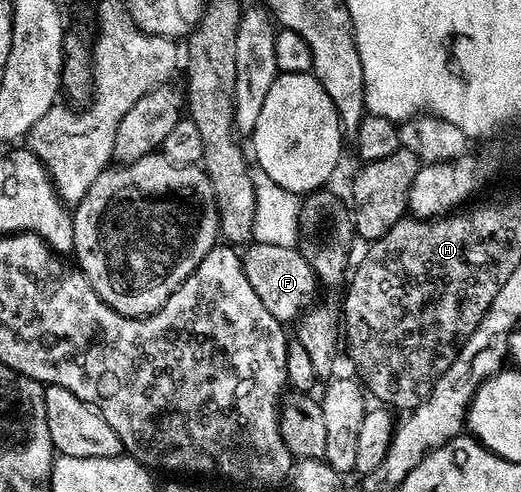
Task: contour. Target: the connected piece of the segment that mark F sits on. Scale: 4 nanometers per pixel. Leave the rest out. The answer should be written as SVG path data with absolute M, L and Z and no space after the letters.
M256 242L247 250L243 255L245 272L252 287L268 307L268 312L282 323L294 322L312 304L311 299L319 288L317 274L309 259L297 247L270 245L267 242Z

